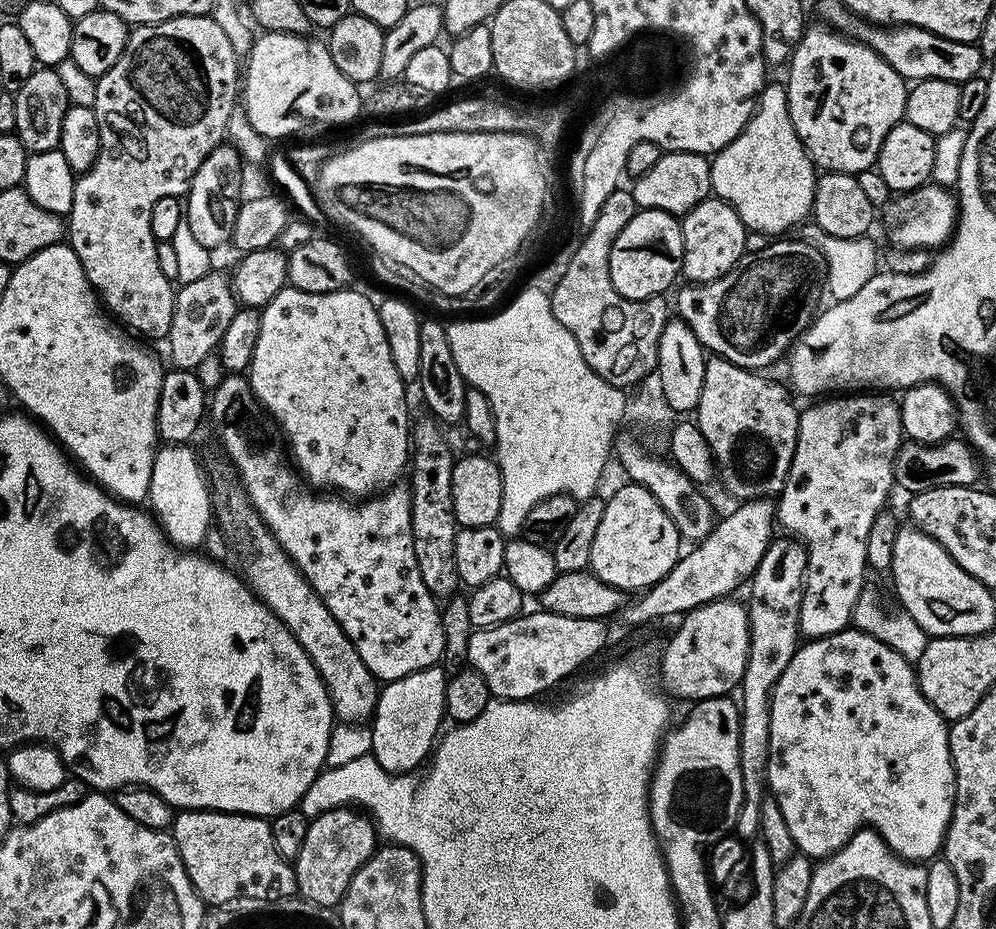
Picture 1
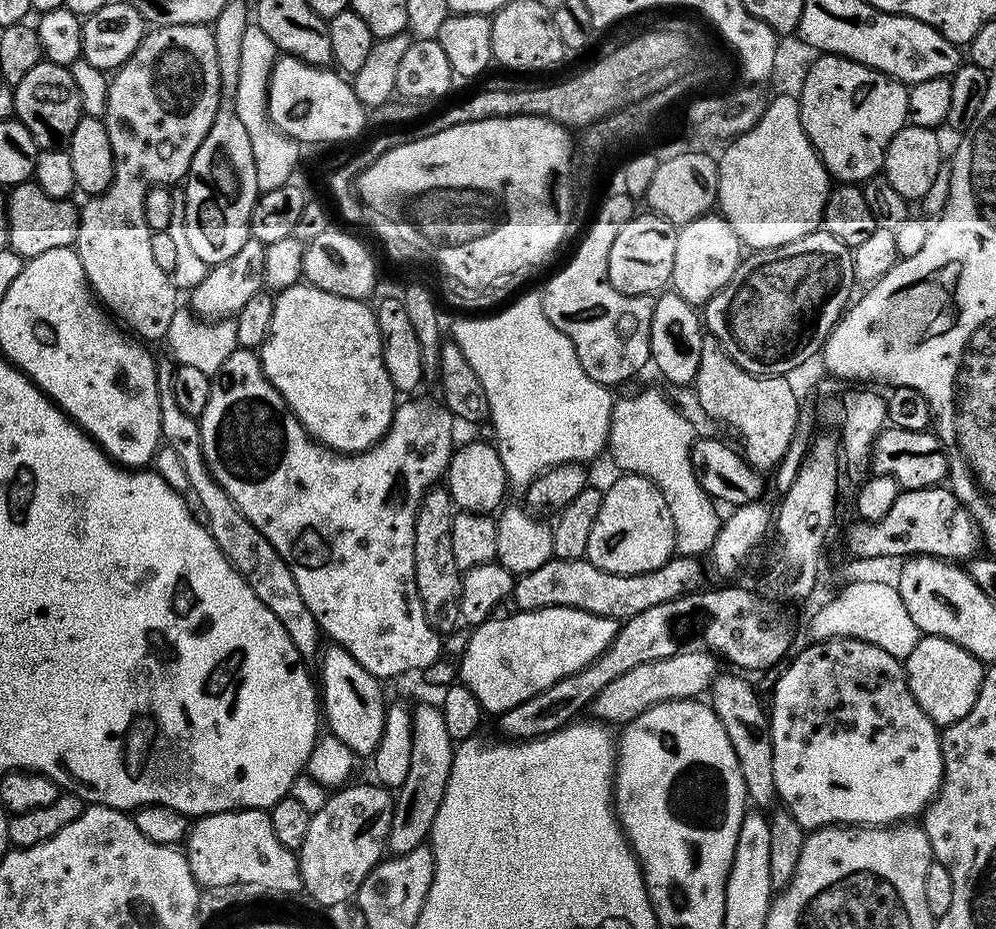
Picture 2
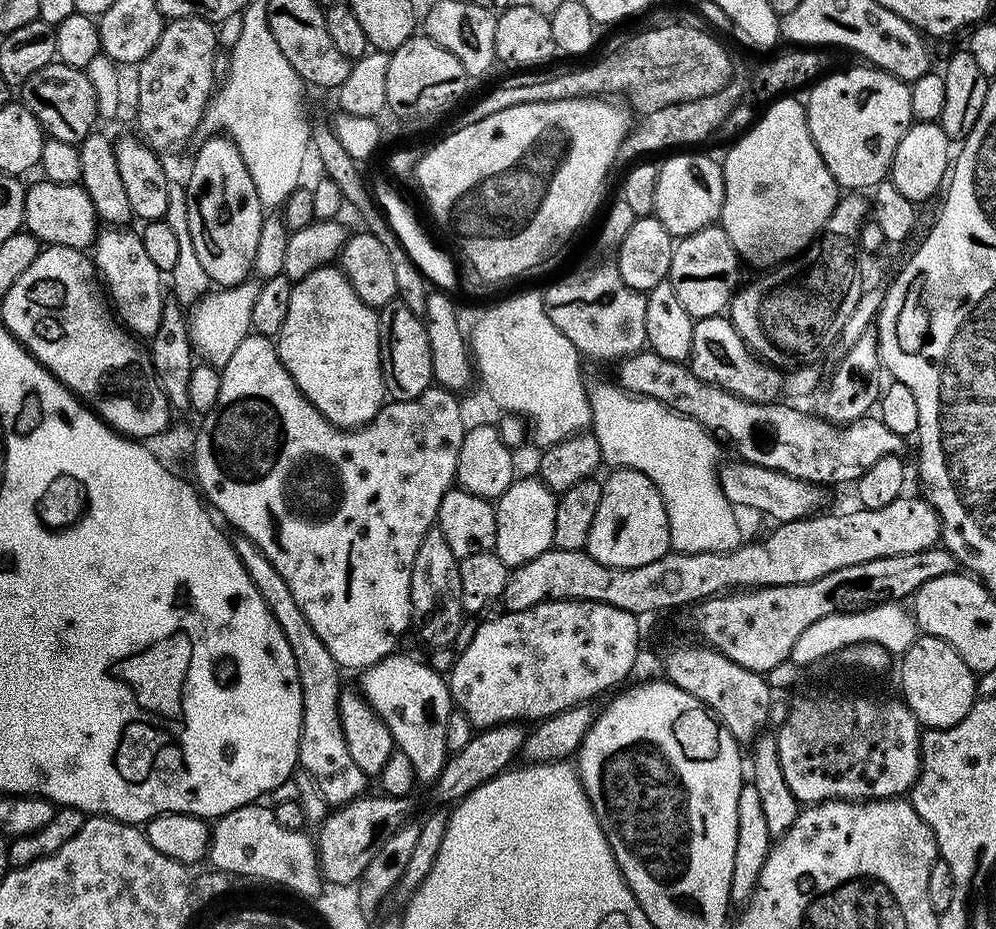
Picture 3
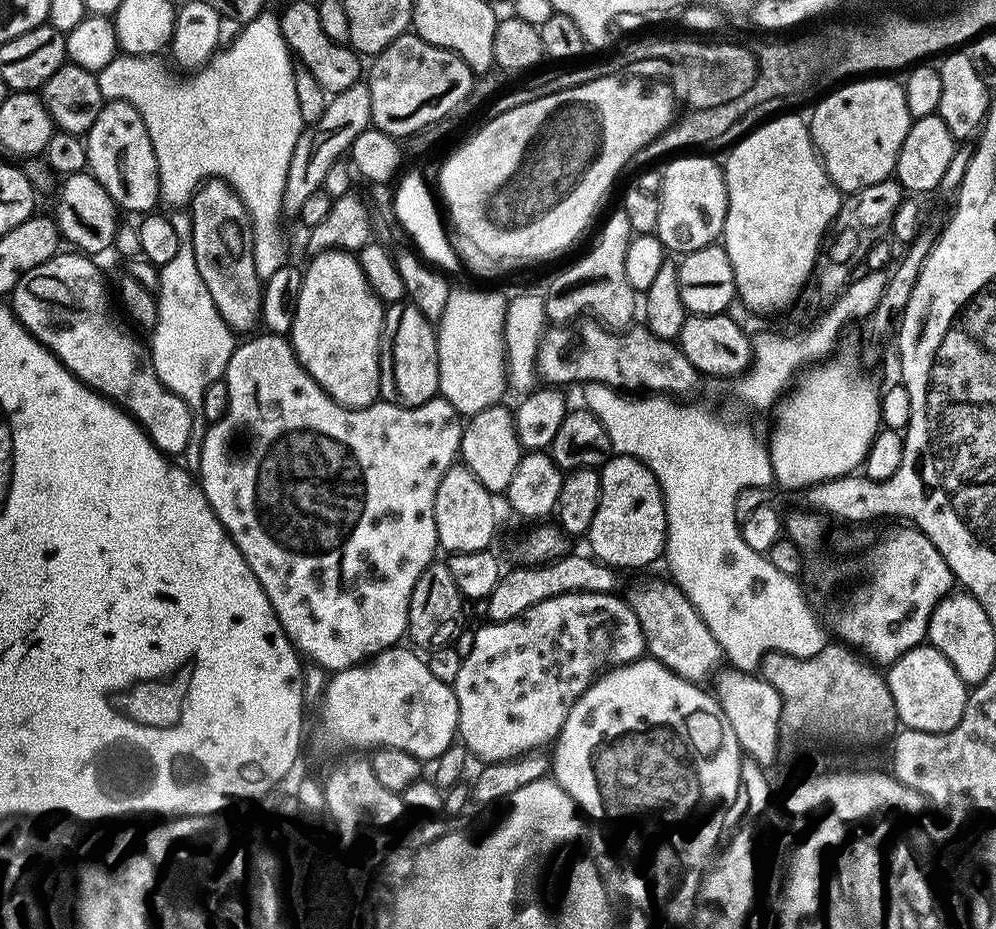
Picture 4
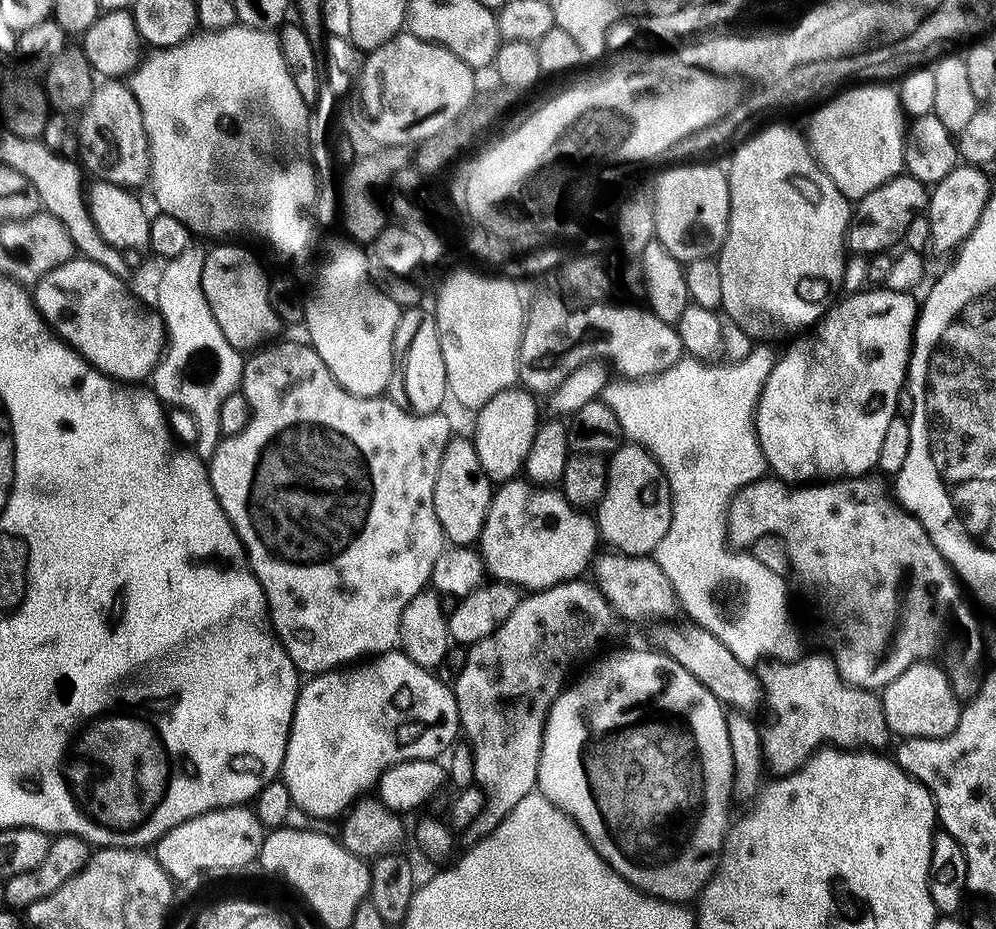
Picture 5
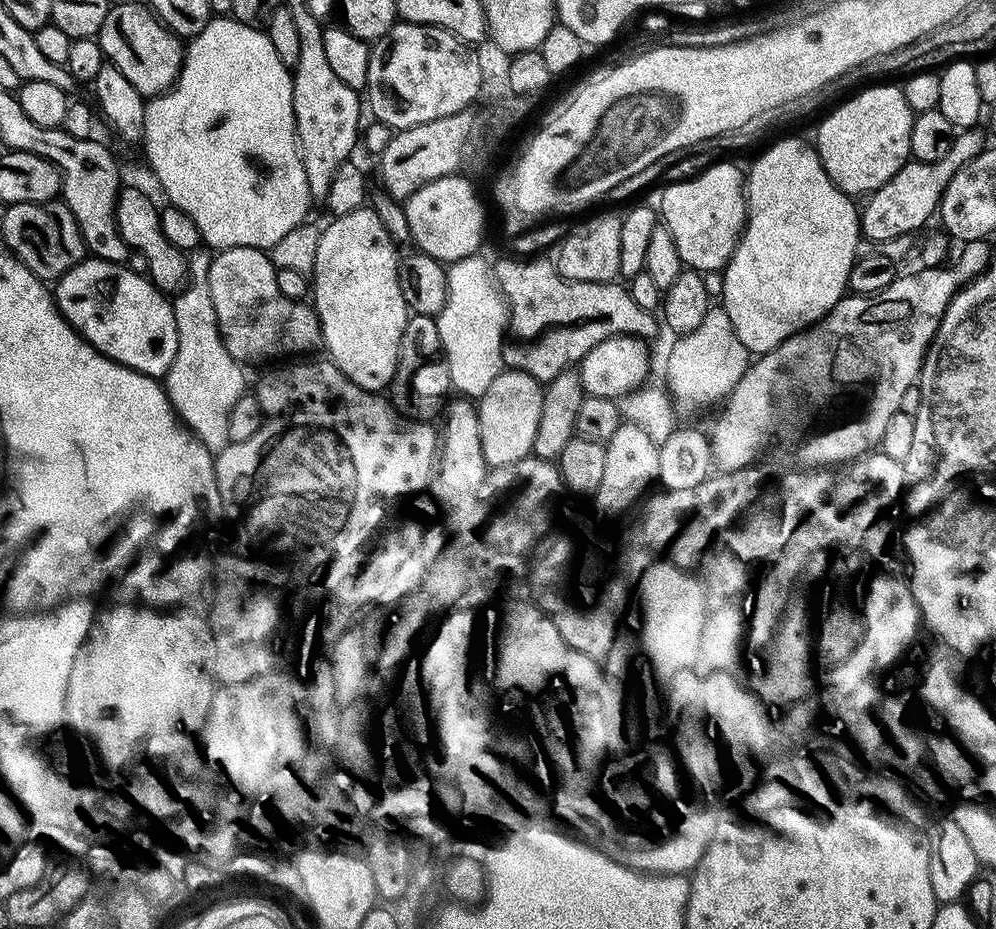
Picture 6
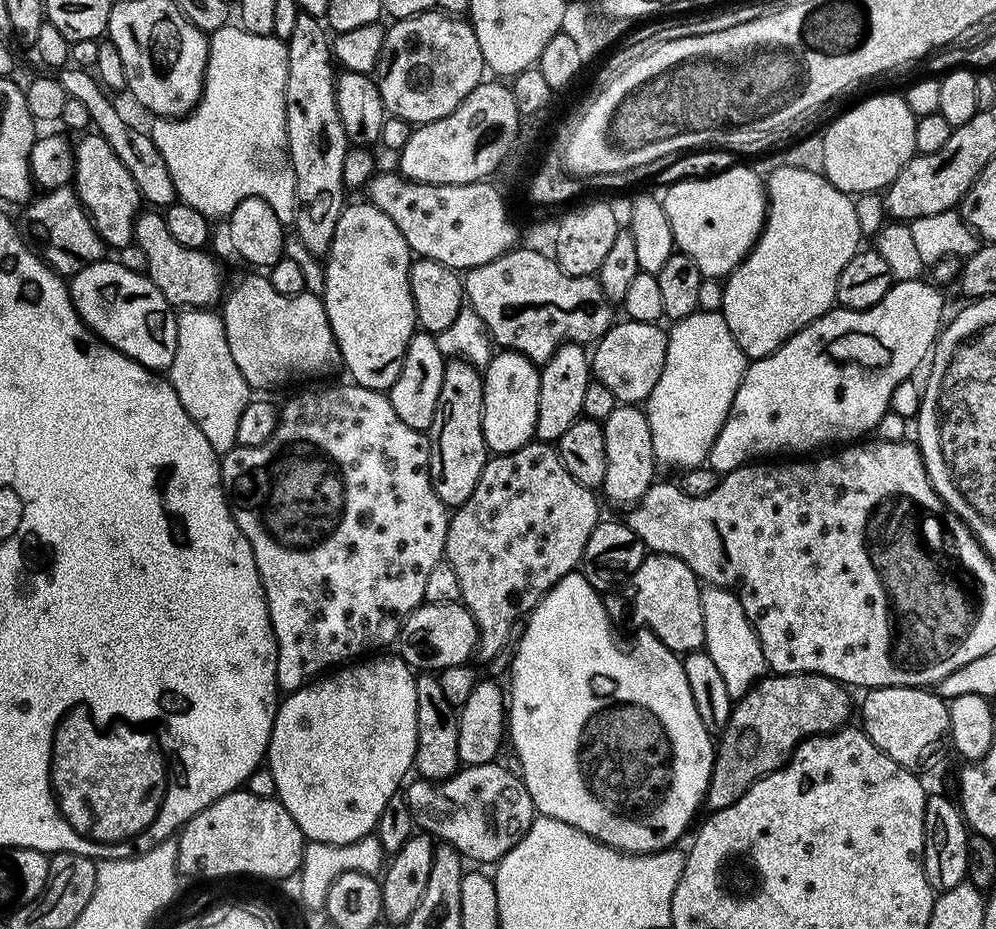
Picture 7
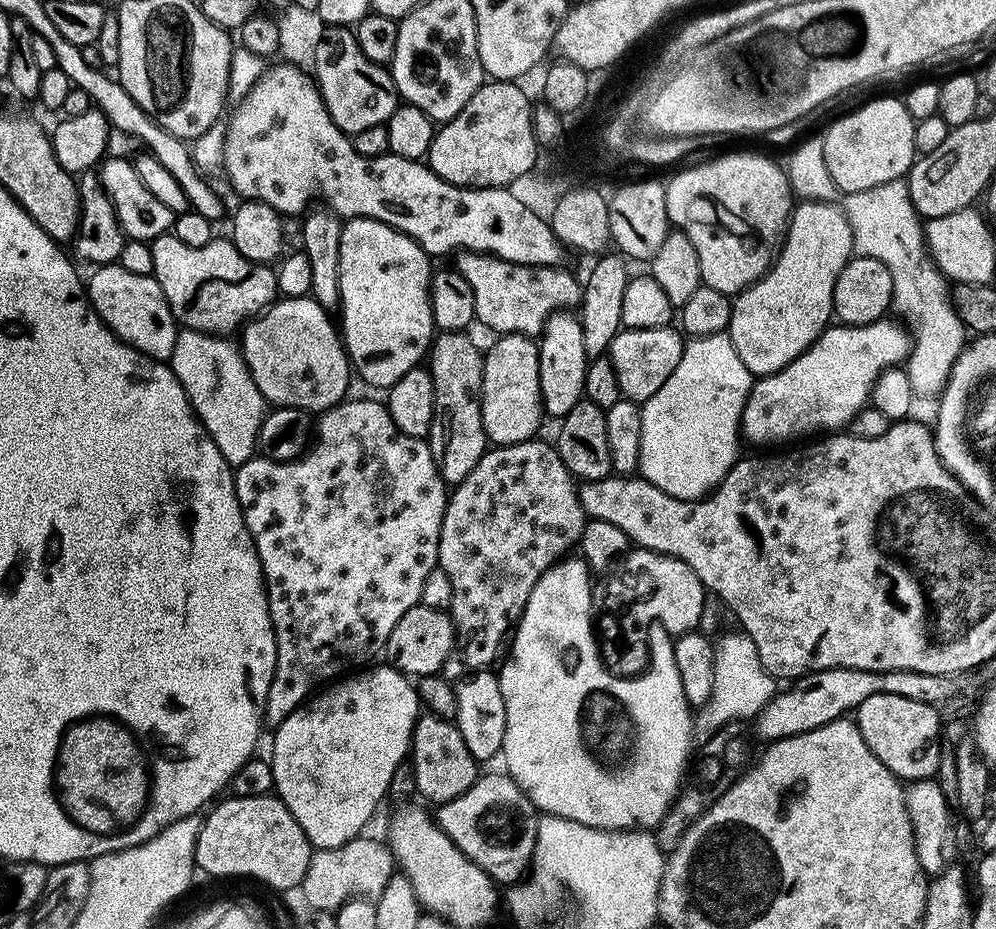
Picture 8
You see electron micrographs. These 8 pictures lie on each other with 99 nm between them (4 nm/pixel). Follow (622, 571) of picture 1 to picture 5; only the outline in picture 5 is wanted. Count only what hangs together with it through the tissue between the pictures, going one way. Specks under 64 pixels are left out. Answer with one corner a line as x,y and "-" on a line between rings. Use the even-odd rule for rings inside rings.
631,442
621,443
615,452
607,457
608,477
599,504
594,509
596,530
601,541
604,540
609,549
625,552
631,556
646,556
655,553
658,542
666,534
672,521
672,491
668,489
668,482
664,470
655,456
647,448

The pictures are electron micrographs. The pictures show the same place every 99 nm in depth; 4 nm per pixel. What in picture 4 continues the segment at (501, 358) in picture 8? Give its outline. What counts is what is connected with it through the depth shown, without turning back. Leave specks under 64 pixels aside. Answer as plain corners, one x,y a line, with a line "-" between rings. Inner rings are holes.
499,402
467,417
458,453
459,459
474,474
474,478
478,478
478,482
482,482
482,486
486,486
486,490
493,494
507,493
510,478
514,478
514,470
522,455
513,409
503,406

